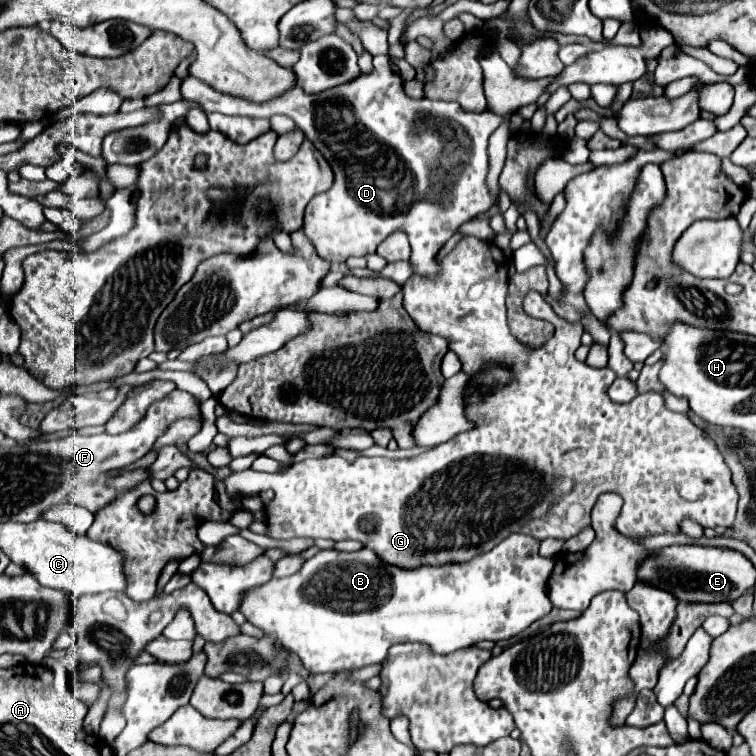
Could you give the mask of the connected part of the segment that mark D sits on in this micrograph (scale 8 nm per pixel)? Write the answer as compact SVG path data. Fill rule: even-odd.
M385 54L373 58L373 72L359 74L357 80L351 80L349 84L339 84L337 88L329 88L319 94L307 94L297 86L285 92L285 96L279 96L277 100L269 100L267 104L255 104L237 96L221 94L191 76L181 80L181 94L185 100L197 102L207 114L221 112L229 116L251 118L271 118L275 114L289 116L307 136L307 140L311 140L313 146L325 156L335 174L333 188L329 188L329 192L317 194L305 208L305 234L309 236L317 254L323 260L345 262L349 256L371 254L391 232L405 230L411 244L411 262L415 268L413 274L433 276L439 268L437 252L441 250L441 246L455 234L455 230L463 222L475 218L479 212L487 212L497 202L497 198L493 196L493 192L489 192L487 186L487 140L501 124L501 116L489 110L463 110L457 102L409 98L403 90L403 83L401 76L391 70L389 56ZM439 122L443 122L445 128L455 130L455 154L445 150L447 136L441 134ZM443 154L447 154L445 164L441 162Z

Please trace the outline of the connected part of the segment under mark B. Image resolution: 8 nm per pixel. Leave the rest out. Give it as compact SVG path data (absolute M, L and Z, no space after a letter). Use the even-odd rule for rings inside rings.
M523 534L505 538L491 552L481 554L467 564L427 566L417 570L389 566L369 548L359 552L321 550L306 560L297 574L269 580L269 584L247 592L239 610L253 626L261 628L265 634L273 634L285 648L295 652L309 672L335 674L339 670L357 670L369 664L379 664L387 658L391 646L403 642L419 642L431 646L433 652L451 654L481 640L499 642L517 636L535 620L549 614L551 600L547 598L545 586L553 572L553 564L555 558L539 556L539 540Z

